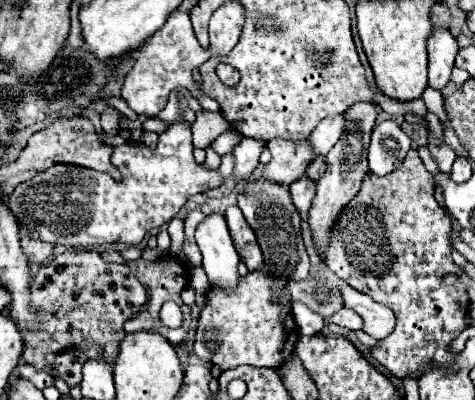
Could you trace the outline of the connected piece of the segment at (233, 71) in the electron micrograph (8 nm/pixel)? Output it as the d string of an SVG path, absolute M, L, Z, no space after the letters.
M220 63L220 65L218 65L216 75L218 75L218 79L220 79L224 85L228 85L228 87L234 87L234 85L240 81L238 69L232 67L232 65L226 65L226 63Z

